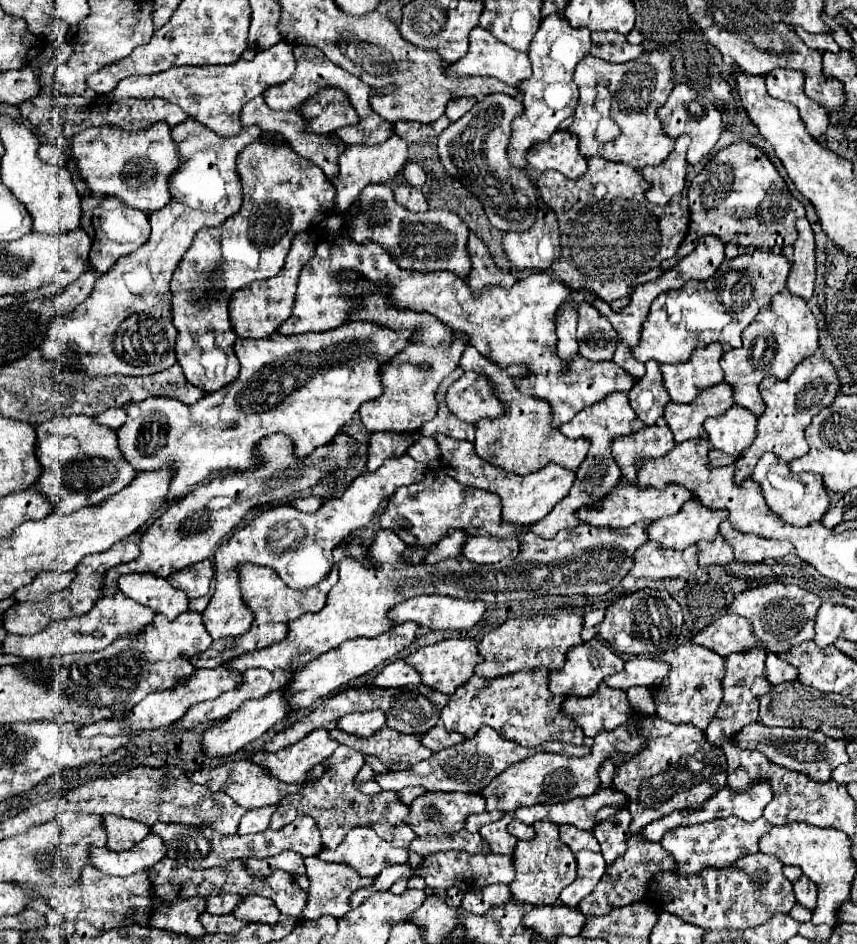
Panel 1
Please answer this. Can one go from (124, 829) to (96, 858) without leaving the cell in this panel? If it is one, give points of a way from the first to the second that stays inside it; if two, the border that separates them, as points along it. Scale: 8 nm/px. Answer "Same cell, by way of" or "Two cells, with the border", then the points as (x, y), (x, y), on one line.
Two cells, with the border (107, 847), (109, 850), (113, 850), (113, 852), (130, 850), (151, 831)

